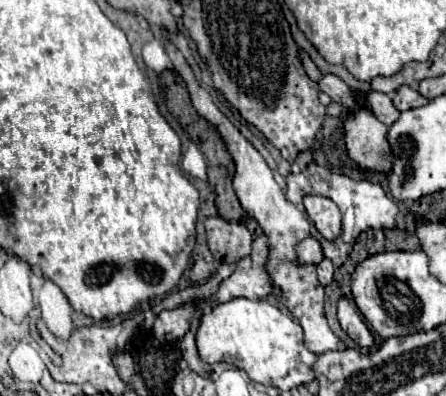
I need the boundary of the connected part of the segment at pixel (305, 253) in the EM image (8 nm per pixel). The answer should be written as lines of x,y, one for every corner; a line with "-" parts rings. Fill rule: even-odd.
306,237
302,243
300,243
300,247
298,247
298,251
300,251
300,263
320,263
322,261
322,249
320,249
320,243
316,241
316,239
312,239
312,237

